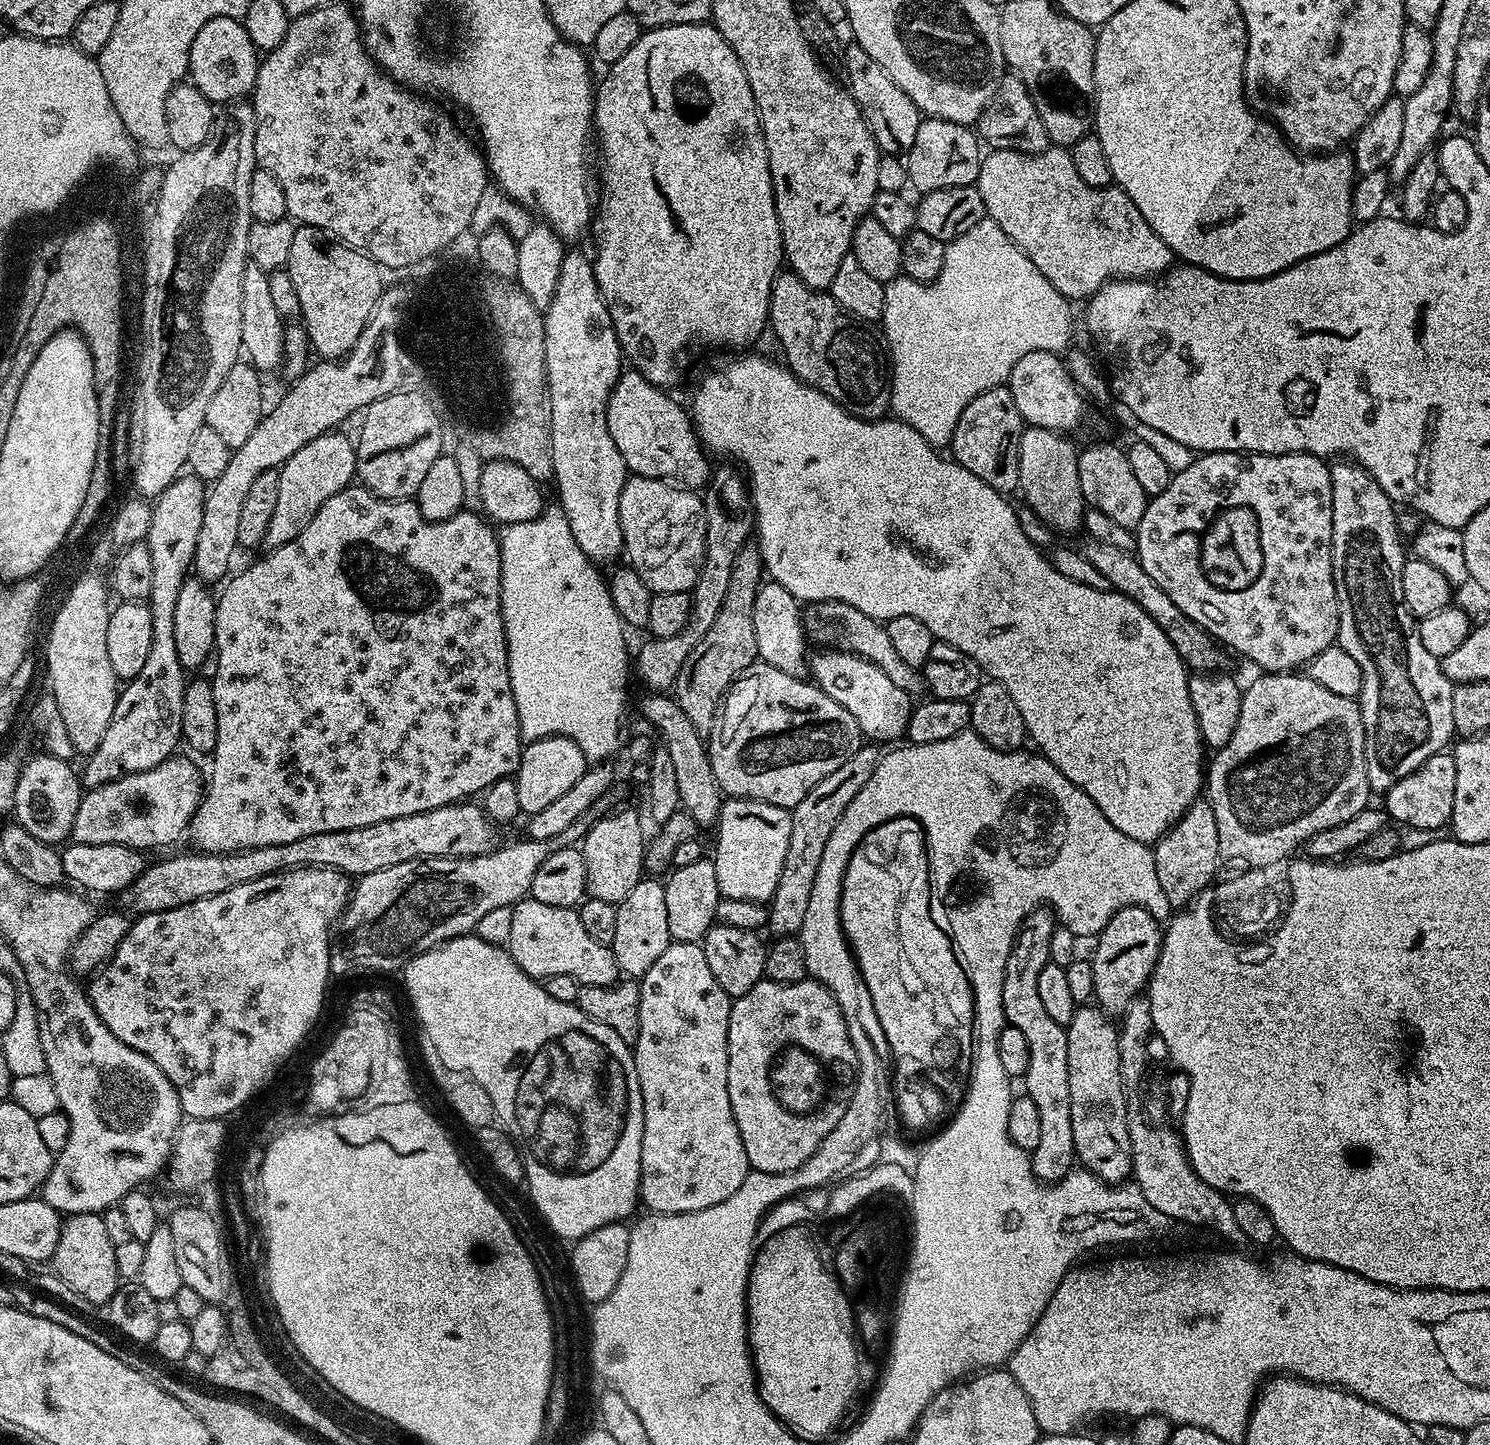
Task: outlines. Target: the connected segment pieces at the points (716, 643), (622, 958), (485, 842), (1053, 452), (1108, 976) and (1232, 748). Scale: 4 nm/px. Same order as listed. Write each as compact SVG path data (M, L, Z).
M745 546L734 558L734 570L730 570L730 587L726 599L714 618L714 626L706 630L702 642L694 646L690 658L682 666L674 685L676 704L694 722L694 730L701 734L711 733L718 719L724 695L735 680L740 679L758 660L758 642L754 638L754 598L758 594L765 575L759 547Z
M642 878L621 904L616 905L618 923L614 933L614 942L610 945L616 965L628 978L639 978L658 962L662 950L673 943L670 926L666 923L666 894L664 885L656 878Z
M457 802L435 808L429 812L410 814L406 818L390 818L386 822L374 822L374 826L362 826L354 830L334 830L323 832L318 838L320 856L310 860L314 868L334 868L338 872L352 878L366 874L374 874L386 870L390 866L398 866L398 862L411 860L429 860L430 858L450 858L451 856L481 856L497 847L497 825L493 824L485 814L483 807L476 802Z
M1028 426L1020 439L1018 454L1019 491L1024 492L1023 503L1035 512L1041 524L1060 532L1079 529L1086 511L1082 486L1078 486L1078 448L1068 440L1071 439L1055 428Z
M1123 908L1106 922L1104 931L1095 937L1096 949L1090 953L1094 970L1095 1003L1109 1014L1123 1014L1131 1000L1137 999L1136 988L1143 989L1152 976L1152 965L1160 957L1161 921L1144 908Z
M1260 674L1260 677L1253 682L1249 688L1243 689L1240 698L1240 713L1238 714L1238 726L1234 726L1234 734L1230 736L1230 742L1226 742L1224 748L1215 749L1213 758L1211 757L1210 763L1206 768L1206 796L1210 801L1212 809L1214 810L1214 818L1218 822L1218 846L1220 847L1221 857L1225 857L1228 854L1231 856L1244 856L1253 863L1259 863L1261 861L1269 861L1280 857L1285 853L1291 852L1293 855L1297 855L1303 849L1303 846L1307 841L1314 835L1318 834L1319 831L1329 830L1330 827L1340 826L1344 822L1350 821L1356 814L1362 811L1364 808L1369 807L1370 800L1368 796L1373 795L1372 787L1370 782L1366 778L1366 734L1364 733L1364 723L1362 722L1362 710L1360 709L1359 699L1351 696L1343 696L1342 694L1334 694L1330 690L1326 690L1326 686L1318 686L1318 682L1314 682L1306 674Z

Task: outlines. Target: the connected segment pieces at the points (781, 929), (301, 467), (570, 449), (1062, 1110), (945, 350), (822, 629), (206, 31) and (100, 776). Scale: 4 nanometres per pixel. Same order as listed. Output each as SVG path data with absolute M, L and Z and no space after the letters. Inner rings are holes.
M860 747L851 758L842 762L842 766L838 766L838 770L834 770L834 774L826 774L826 778L822 778L822 782L818 782L818 786L814 786L814 790L810 790L810 794L806 794L806 798L802 798L802 802L798 802L798 806L791 809L790 847L786 850L786 862L782 862L782 874L778 878L778 886L774 890L772 899L766 904L768 909L766 928L767 931L773 932L771 934L773 937L791 937L793 934L799 933L802 922L806 922L806 909L810 906L810 890L814 890L814 877L818 874L818 866L822 862L822 850L826 850L826 842L830 842L830 834L834 834L834 826L838 822L838 818L842 818L846 806L850 802L854 802L858 790L862 790L862 786L866 786L866 782L870 782L882 755L881 749L876 748L879 747Z
M340 430L325 432L323 436L306 442L306 446L280 465L278 471L278 506L274 506L274 518L270 518L270 526L264 535L263 547L268 550L298 538L320 507L353 483L356 476L356 445L351 439L347 440Z
M572 250L565 251L564 261L562 262L562 266L560 267L560 273L558 274L558 286L554 290L554 298L550 302L550 306L546 310L546 315L544 316L545 322L545 378L547 380L547 393L548 393L548 404L549 404L549 412L548 412L548 420L549 420L549 444L550 450L552 451L553 458L553 472L552 475L554 477L554 483L556 482L556 492L560 495L560 500L558 500L559 507L563 508L564 516L568 520L568 525L570 526L570 530L574 534L574 542L578 542L578 546L583 550L589 560L592 561L593 564L597 566L605 566L604 564L611 565L613 562L611 560L616 560L618 558L621 559L622 553L625 551L624 549L624 540L622 534L622 526L619 525L619 512L618 512L618 504L619 504L619 494L621 494L624 486L625 480L629 478L630 473L628 467L624 465L624 459L622 458L622 454L618 454L618 446L614 446L614 438L610 438L610 430L606 426L606 410L608 409L608 399L610 398L610 394L612 393L612 388L616 384L616 381L620 379L622 375L622 367L620 368L620 360L622 361L622 349L620 346L620 339L616 336L616 327L612 325L612 316L608 313L608 304L602 299L600 294L600 285L596 282L596 269L594 267L593 261L591 259L588 260L583 256L580 252L572 252Z
M1047 907L1031 912L1020 924L1016 944L1010 950L1002 982L1002 1006L1005 1021L1011 1027L1022 1030L1026 1042L1030 1042L1030 1066L1022 1078L1023 1091L1038 1106L1042 1121L1042 1135L1038 1146L1030 1153L1032 1172L1041 1182L1061 1180L1073 1171L1077 1159L1074 1146L1074 1130L1070 1118L1070 1070L1066 1066L1066 1028L1054 1022L1042 1007L1038 998L1038 974L1042 966L1050 963L1050 934L1058 926L1058 920ZM1073 1160L1073 1164L1072 1164Z
M993 220L978 222L974 230L966 230L945 247L942 270L931 284L901 274L884 285L882 339L890 357L890 408L895 419L918 430L934 446L951 445L954 426L958 426L964 407L978 394L1001 387L1018 358L1035 352L1060 354L1072 344L1072 308L1070 301L1050 286L1046 274L1022 254Z
M831 600L805 607L802 612L802 623L807 639L813 645L816 643L820 644L816 646L823 646L828 650L861 656L863 660L878 665L886 674L886 678L890 678L894 686L902 686L902 690L906 690L909 696L920 698L920 695L925 695L923 671L914 666L906 666L906 662L894 650L888 629L881 621L862 614L862 610L854 610L854 606L846 606L842 602Z
M210 18L210 22L206 22L202 30L198 30L198 35L194 37L194 42L190 46L190 82L216 106L243 101L255 89L257 67L258 50L250 34L246 34L243 23L234 18Z
M181 474L166 491L155 497L150 530L146 537L154 565L154 586L146 602L154 626L150 655L136 679L123 685L116 698L110 726L106 726L106 734L102 734L102 742L98 742L95 750L85 759L88 760L84 764L84 772L82 768L85 789L109 784L119 776L157 768L177 751L176 743L181 743L186 670L180 665L178 650L174 646L174 605L178 603L178 590L182 590L189 575L194 550L198 546L205 491L205 481L191 474Z

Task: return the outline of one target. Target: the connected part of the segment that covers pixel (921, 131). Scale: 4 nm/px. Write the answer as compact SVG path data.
M933 116L921 119L918 126L918 134L914 138L914 146L906 154L906 163L908 166L908 183L914 189L917 188L917 193L923 194L926 192L933 192L934 190L946 190L954 186L973 186L976 183L978 174L980 173L980 162L982 159L982 151L980 152L981 141L978 139L977 133L973 131L967 124L959 124L958 122L946 122L942 118L934 118Z

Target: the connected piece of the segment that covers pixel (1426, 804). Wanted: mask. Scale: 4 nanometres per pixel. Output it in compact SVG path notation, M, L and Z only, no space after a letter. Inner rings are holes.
M1445 750L1426 758L1414 774L1406 774L1394 786L1390 786L1383 797L1383 807L1387 815L1396 819L1397 825L1421 827L1433 829L1443 824L1448 824L1452 819L1454 810L1454 786L1458 783L1458 770L1454 766L1454 758L1451 751Z

